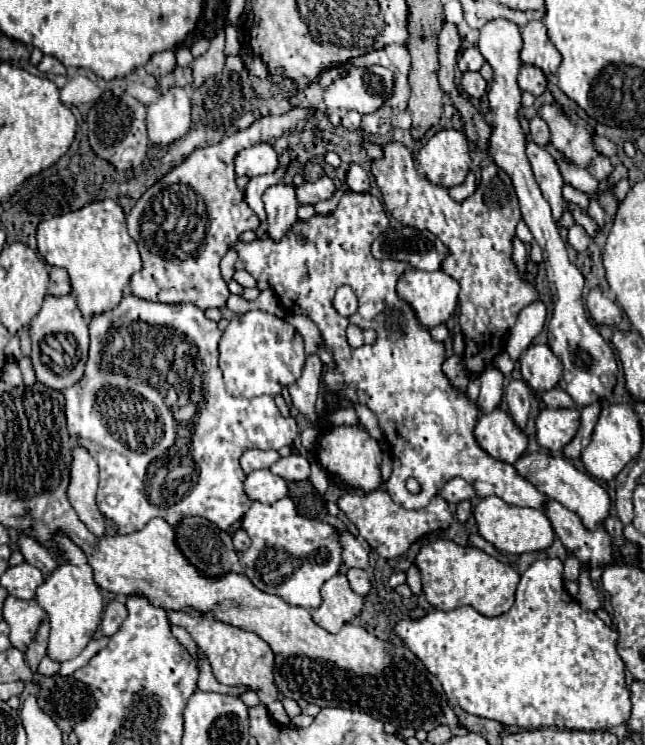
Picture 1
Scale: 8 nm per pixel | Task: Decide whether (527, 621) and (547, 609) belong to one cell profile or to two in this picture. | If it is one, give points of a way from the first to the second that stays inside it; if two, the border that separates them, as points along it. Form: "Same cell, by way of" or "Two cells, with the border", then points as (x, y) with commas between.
Same cell, by way of (537, 616)

